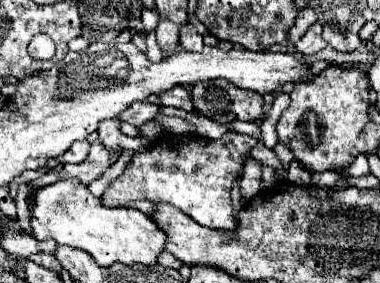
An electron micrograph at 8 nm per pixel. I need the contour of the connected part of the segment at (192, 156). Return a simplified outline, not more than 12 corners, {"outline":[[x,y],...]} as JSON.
{"outline":[[166,134],[102,204],[164,202],[234,230],[230,190],[258,140]]}

